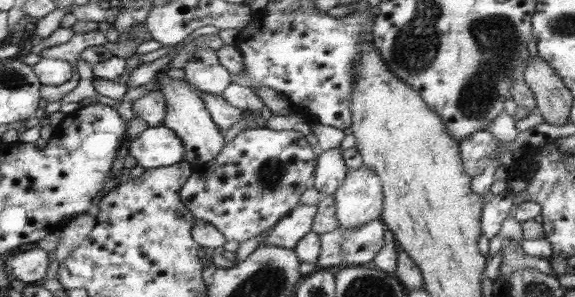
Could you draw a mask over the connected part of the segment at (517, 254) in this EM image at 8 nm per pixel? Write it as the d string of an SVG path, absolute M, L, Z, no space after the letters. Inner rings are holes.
M511 238L510 244L502 248L499 252L503 255L500 270L505 279L520 269L536 269L540 272L555 276L554 273L552 273L552 267L548 262L548 258L528 255L523 252L520 243L521 241Z

